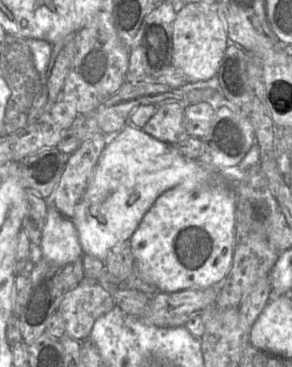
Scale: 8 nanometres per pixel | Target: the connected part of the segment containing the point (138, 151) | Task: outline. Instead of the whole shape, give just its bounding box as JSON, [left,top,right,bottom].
[71,124,223,262]

